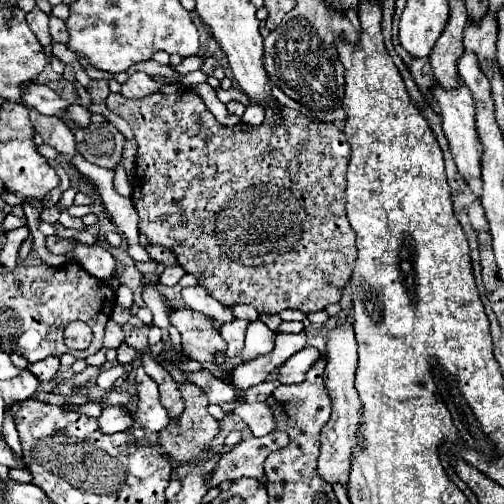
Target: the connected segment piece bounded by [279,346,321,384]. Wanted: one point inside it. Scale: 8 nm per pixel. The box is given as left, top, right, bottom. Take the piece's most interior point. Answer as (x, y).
(293, 371)

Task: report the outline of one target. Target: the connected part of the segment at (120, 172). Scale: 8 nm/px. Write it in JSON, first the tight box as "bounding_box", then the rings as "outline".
{"bounding_box":[115,162,131,196],"outline":[[[119,162],[115,166],[115,190],[121,196],[131,196],[131,184],[129,184],[129,178],[127,178],[127,172],[125,172],[123,162]]]}

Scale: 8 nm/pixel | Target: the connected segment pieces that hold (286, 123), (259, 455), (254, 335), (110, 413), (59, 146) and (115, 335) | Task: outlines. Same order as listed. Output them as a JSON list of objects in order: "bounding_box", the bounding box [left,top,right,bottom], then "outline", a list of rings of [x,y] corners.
[{"bounding_box":[105,90,357,314],"outline":[[[181,90],[173,94],[151,94],[139,100],[129,100],[123,94],[111,92],[105,100],[107,108],[127,120],[131,126],[135,140],[139,144],[137,158],[135,158],[135,178],[133,178],[133,204],[139,214],[139,232],[147,236],[149,244],[165,246],[175,252],[175,258],[179,260],[179,266],[197,276],[199,284],[207,288],[207,292],[219,300],[221,304],[235,306],[235,304],[251,304],[259,314],[279,314],[285,308],[299,310],[303,314],[319,312],[329,304],[339,302],[341,288],[349,280],[355,260],[357,260],[357,248],[355,248],[355,230],[347,224],[345,216],[345,172],[349,164],[349,142],[345,140],[345,134],[335,124],[323,124],[323,122],[311,122],[303,112],[283,108],[281,120],[275,116],[273,108],[265,108],[265,120],[259,126],[249,124],[235,124],[235,126],[221,126],[215,116],[207,110],[201,96],[191,90]]]},{"bounding_box":[211,432,287,488],"outline":[[[271,432],[263,438],[247,438],[229,452],[221,454],[219,464],[215,466],[215,476],[211,476],[211,488],[217,488],[221,482],[233,482],[237,478],[249,476],[263,480],[263,462],[265,458],[287,444],[285,432]]]},{"bounding_box":[227,320,275,368],"outline":[[[253,320],[247,326],[247,334],[245,334],[245,348],[239,352],[237,358],[227,362],[227,368],[235,368],[239,362],[243,360],[251,360],[257,358],[261,354],[269,354],[273,350],[273,342],[275,342],[275,332],[267,328],[267,324],[263,320]]]},{"bounding_box":[99,406,133,434],"outline":[[[109,406],[99,416],[99,428],[103,434],[115,434],[127,430],[133,424],[129,412],[123,406]]]},{"bounding_box":[29,108,75,162],"outline":[[[29,108],[29,118],[35,128],[35,132],[45,140],[45,144],[53,146],[59,154],[63,154],[69,162],[75,154],[75,140],[71,128],[67,128],[65,122],[61,122],[57,116],[43,116],[39,110]]]},{"bounding_box":[103,320,123,348],"outline":[[[113,320],[107,322],[107,328],[105,328],[105,338],[103,338],[103,348],[119,348],[119,344],[123,342],[123,332],[121,332],[121,326]]]}]

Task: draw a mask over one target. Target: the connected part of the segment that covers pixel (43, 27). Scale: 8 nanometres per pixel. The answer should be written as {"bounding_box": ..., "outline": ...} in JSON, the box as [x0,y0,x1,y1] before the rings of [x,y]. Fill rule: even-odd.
{"bounding_box":[27,8,51,46],"outline":[[[33,8],[31,12],[27,12],[27,24],[43,46],[51,44],[51,34],[49,34],[49,24],[47,22],[49,22],[49,14],[45,14],[43,10]]]}

